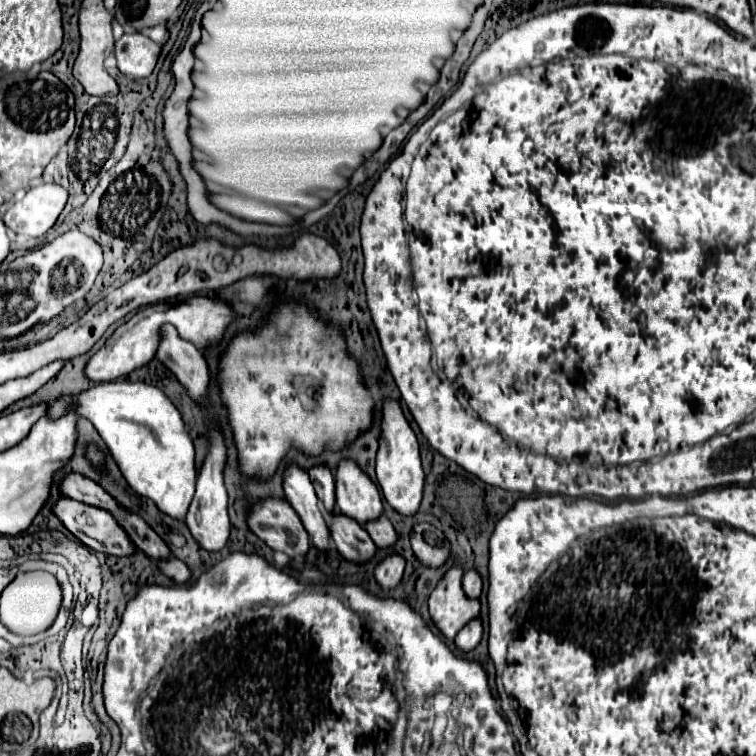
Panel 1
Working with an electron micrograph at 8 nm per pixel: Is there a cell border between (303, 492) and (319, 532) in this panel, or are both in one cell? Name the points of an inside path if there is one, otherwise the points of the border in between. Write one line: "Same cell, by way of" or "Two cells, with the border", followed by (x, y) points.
Same cell, by way of (308, 514)

